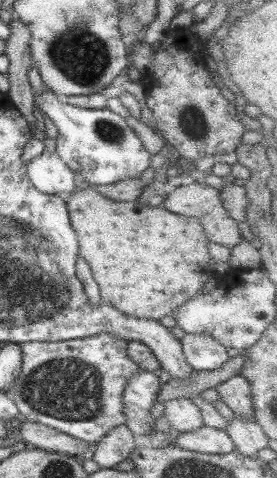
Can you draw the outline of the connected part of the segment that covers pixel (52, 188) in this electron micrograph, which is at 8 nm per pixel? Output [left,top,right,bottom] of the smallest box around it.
[25,152,75,196]

